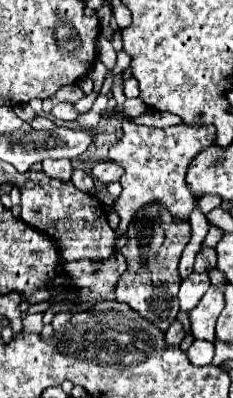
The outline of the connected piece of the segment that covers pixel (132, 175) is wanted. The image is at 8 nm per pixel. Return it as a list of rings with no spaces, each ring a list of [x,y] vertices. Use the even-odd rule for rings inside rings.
[[[125,120],[123,138],[109,148],[109,158],[125,170],[125,174],[119,180],[123,186],[123,192],[119,200],[113,204],[115,212],[121,218],[119,230],[125,232],[127,224],[137,214],[137,210],[151,204],[153,200],[155,202],[159,200],[159,204],[165,206],[173,218],[187,222],[195,206],[195,198],[191,196],[185,184],[187,166],[201,150],[205,150],[214,142],[215,128],[213,126],[207,128],[207,126],[179,124],[179,126],[169,126],[169,128],[149,128],[149,126],[139,126],[131,120]]]

